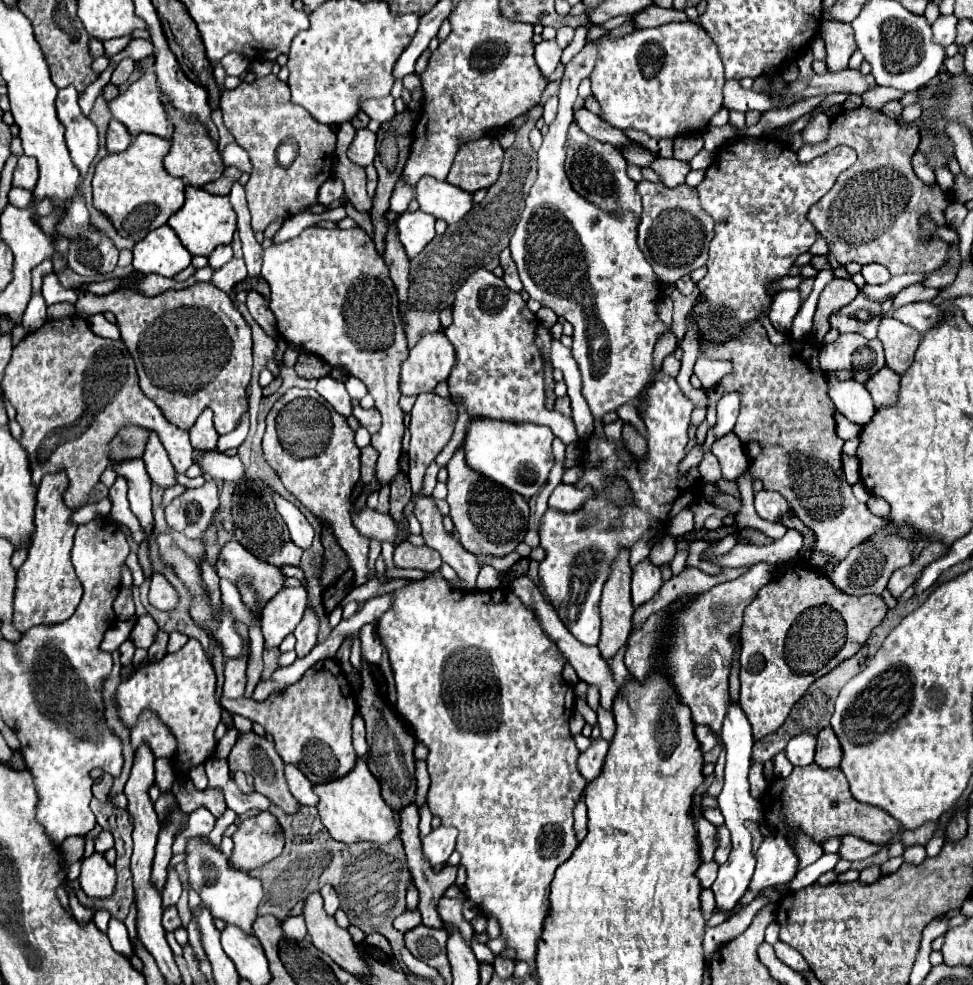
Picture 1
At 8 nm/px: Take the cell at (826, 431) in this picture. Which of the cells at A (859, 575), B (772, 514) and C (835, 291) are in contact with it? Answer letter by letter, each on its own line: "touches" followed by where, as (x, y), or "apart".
A: touches (860, 543)
B: touches (780, 494)
C: touches (813, 342)

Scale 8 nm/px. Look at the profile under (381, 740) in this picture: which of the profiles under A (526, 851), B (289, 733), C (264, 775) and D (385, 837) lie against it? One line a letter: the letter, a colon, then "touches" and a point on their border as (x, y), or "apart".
A: touches (400, 717)
B: touches (356, 702)
C: apart
D: touches (379, 785)

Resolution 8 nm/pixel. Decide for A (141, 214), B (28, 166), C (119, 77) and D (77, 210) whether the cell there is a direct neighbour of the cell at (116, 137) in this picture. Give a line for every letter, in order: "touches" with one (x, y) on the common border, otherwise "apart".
A: touches (122, 150)
B: apart
C: apart
D: apart

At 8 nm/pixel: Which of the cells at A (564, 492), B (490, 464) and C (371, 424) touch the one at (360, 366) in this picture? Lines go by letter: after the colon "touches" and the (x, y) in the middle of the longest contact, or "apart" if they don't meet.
A: apart
B: apart
C: touches (380, 418)

